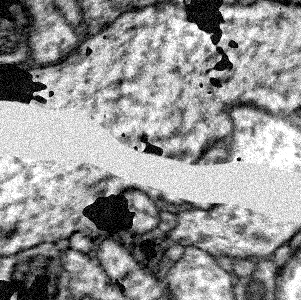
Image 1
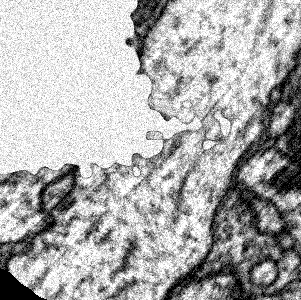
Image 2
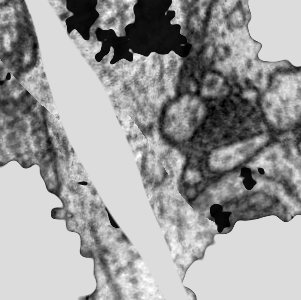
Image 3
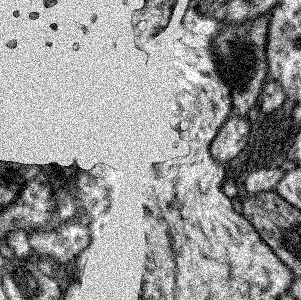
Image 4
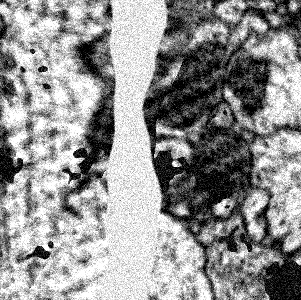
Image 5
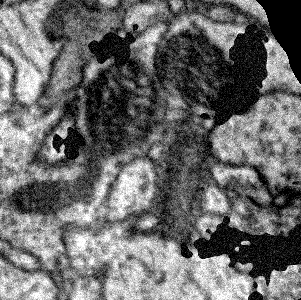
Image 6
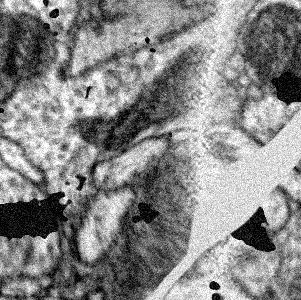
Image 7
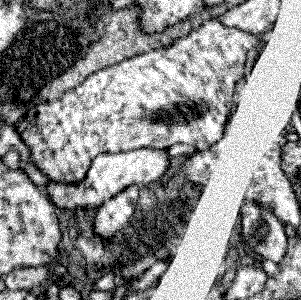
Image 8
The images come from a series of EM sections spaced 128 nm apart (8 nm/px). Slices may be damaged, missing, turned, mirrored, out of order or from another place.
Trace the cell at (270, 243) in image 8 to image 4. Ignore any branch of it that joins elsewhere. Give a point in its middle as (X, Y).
(259, 181)

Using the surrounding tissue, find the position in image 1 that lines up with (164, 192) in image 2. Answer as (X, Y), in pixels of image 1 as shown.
(132, 74)

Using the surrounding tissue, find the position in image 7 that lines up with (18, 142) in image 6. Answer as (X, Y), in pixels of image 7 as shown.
(66, 65)

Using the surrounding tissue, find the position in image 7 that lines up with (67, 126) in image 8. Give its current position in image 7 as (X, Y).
(54, 125)

